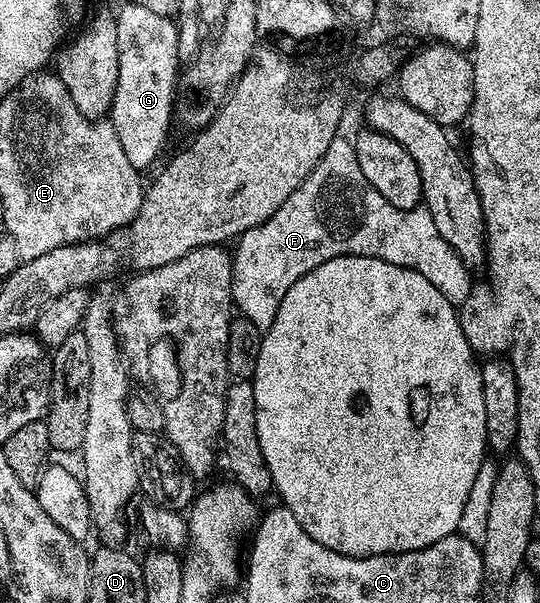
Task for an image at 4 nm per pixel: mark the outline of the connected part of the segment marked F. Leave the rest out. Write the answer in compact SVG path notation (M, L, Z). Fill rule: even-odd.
M345 137L334 139L300 189L280 205L272 218L239 235L236 246L232 251L234 276L230 298L237 314L264 333L276 321L276 309L280 309L284 293L304 273L316 269L316 265L324 265L324 261L332 261L332 257L363 255L407 267L428 277L455 305L468 301L472 290L471 268L460 261L452 245L436 231L432 213L422 205L410 211L388 205L368 185L368 177L364 177L360 161L356 161L354 144Z

